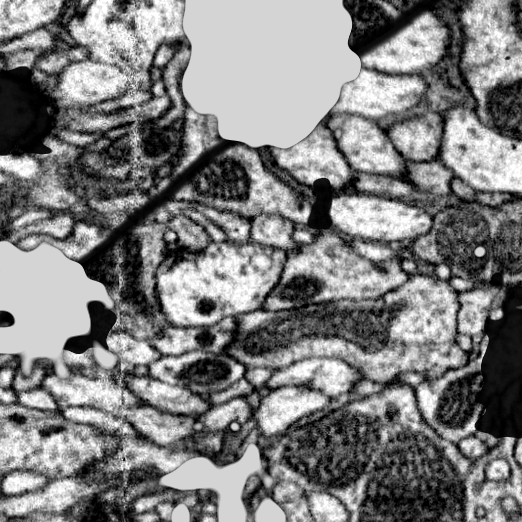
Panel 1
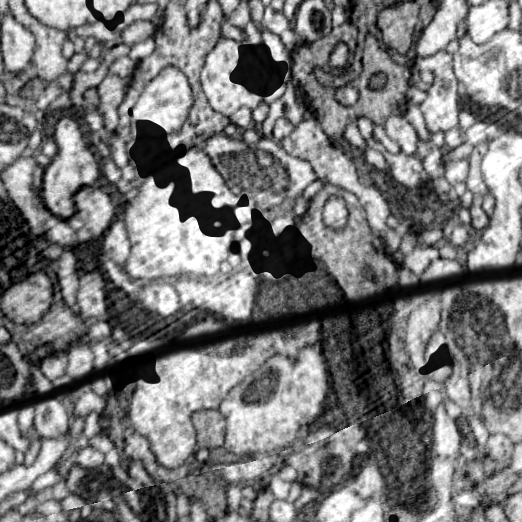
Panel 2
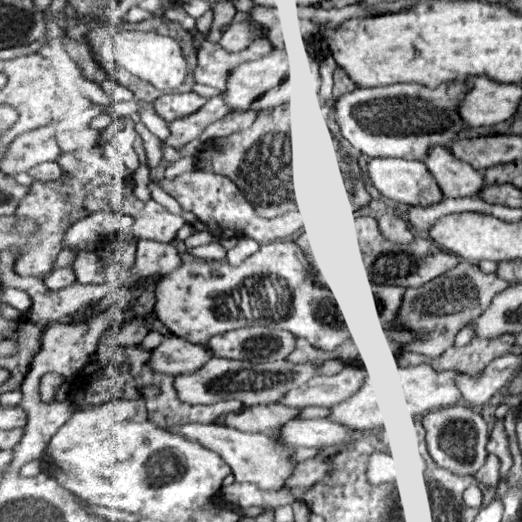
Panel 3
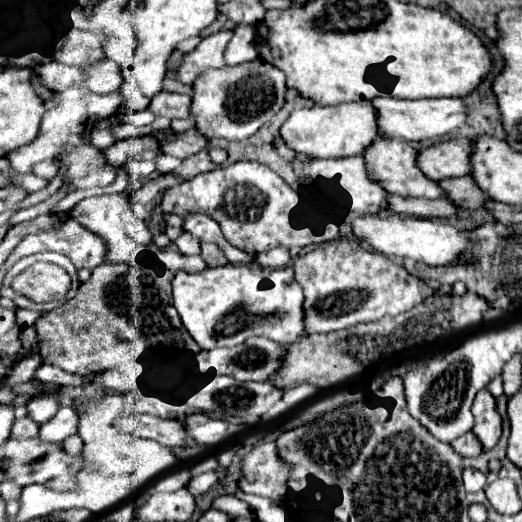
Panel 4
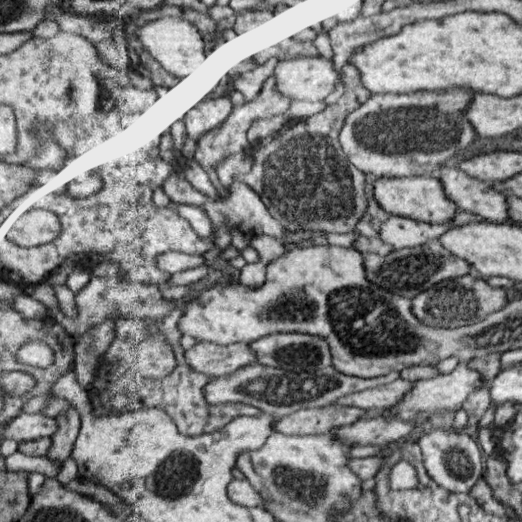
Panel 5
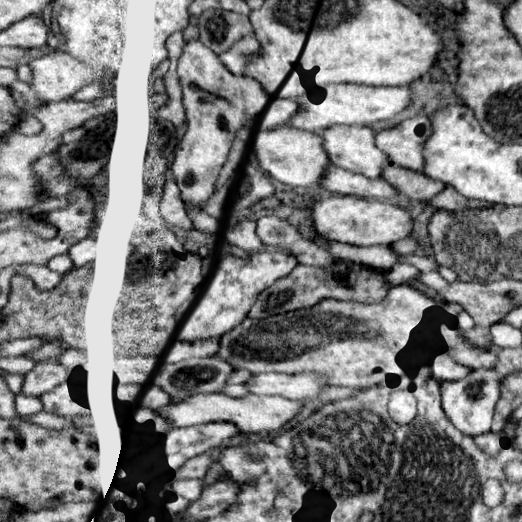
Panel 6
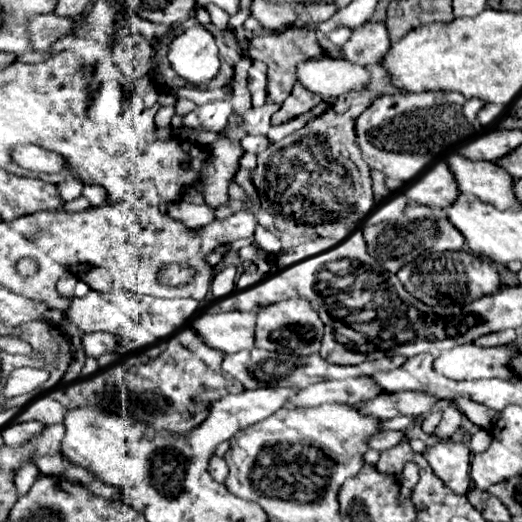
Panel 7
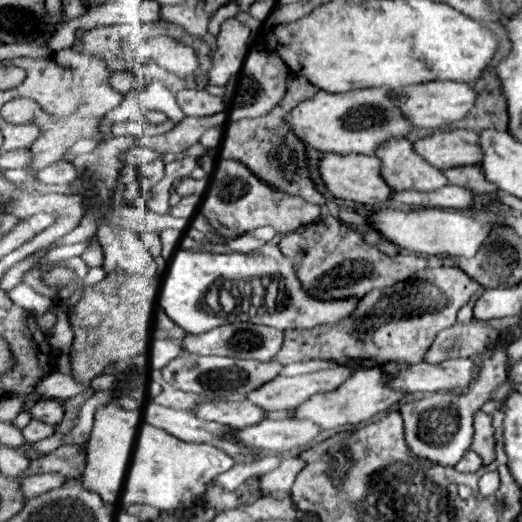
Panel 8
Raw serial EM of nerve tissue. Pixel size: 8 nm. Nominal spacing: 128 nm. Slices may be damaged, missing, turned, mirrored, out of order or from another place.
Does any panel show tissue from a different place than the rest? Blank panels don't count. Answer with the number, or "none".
2

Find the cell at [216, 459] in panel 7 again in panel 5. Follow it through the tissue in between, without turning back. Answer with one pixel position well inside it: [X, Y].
[241, 492]

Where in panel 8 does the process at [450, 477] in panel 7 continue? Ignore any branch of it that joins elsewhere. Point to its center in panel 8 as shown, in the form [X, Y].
[439, 428]

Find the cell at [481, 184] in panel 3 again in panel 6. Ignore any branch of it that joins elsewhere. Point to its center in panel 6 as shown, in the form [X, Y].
[349, 147]

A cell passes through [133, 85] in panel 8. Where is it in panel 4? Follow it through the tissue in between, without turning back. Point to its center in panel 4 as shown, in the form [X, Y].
[106, 78]

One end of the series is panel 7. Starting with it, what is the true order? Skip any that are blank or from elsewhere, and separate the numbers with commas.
7, 5, 3, 8, 4, 1, 6

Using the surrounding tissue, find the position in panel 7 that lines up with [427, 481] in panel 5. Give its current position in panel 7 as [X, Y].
[418, 468]

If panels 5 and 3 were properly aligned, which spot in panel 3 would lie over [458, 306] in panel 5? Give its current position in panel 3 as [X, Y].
[463, 293]

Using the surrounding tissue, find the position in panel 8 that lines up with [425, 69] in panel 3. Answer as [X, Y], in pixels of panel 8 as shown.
[403, 70]

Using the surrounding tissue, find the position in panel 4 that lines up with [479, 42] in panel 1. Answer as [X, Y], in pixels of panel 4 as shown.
[493, 66]

